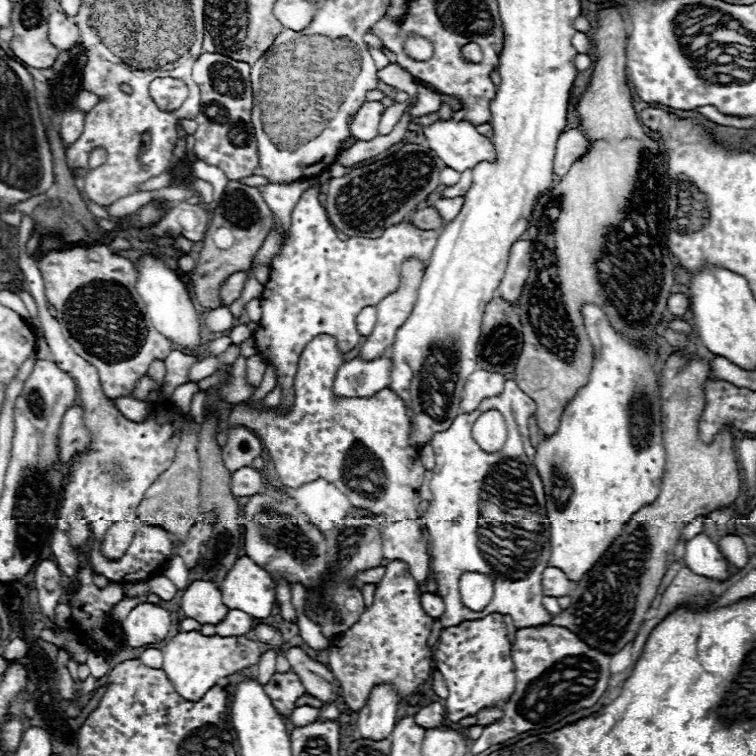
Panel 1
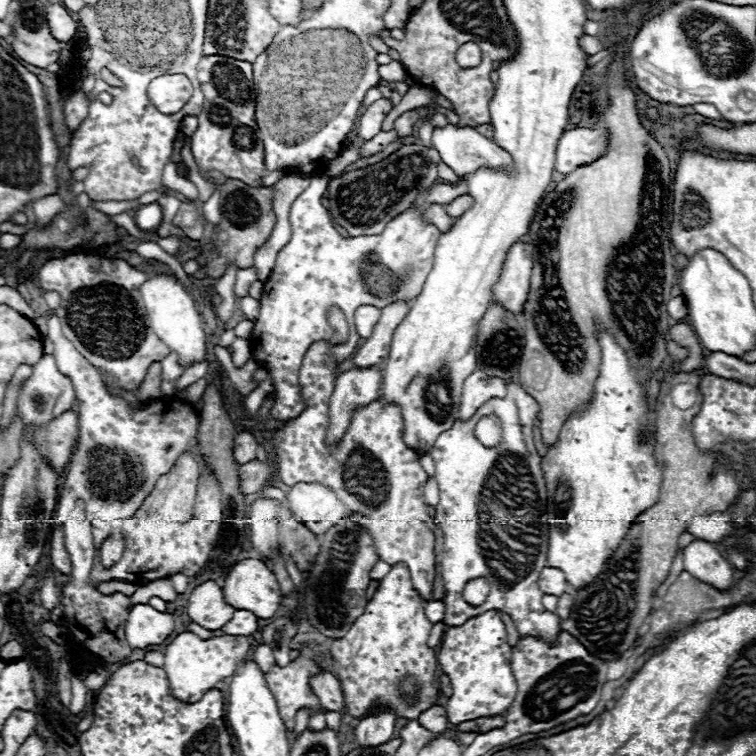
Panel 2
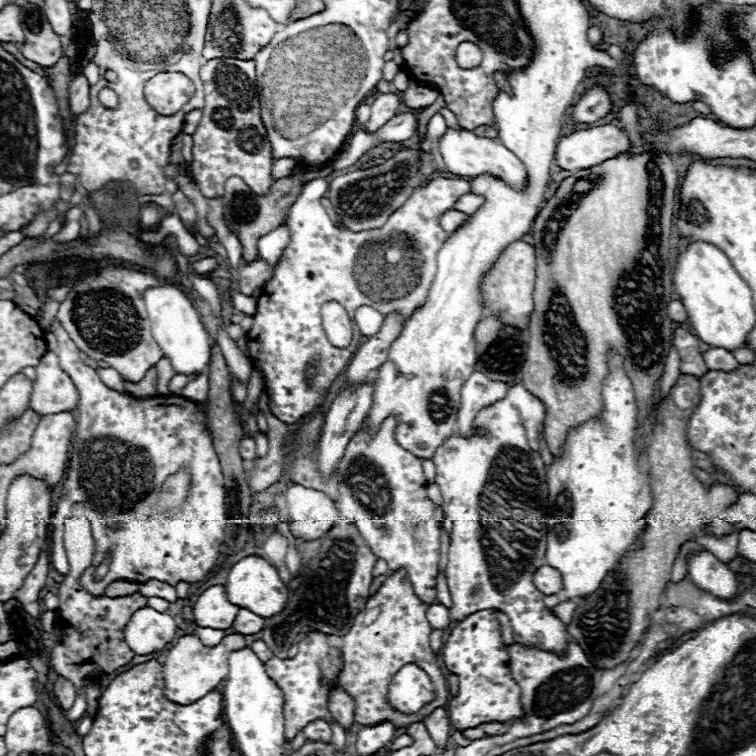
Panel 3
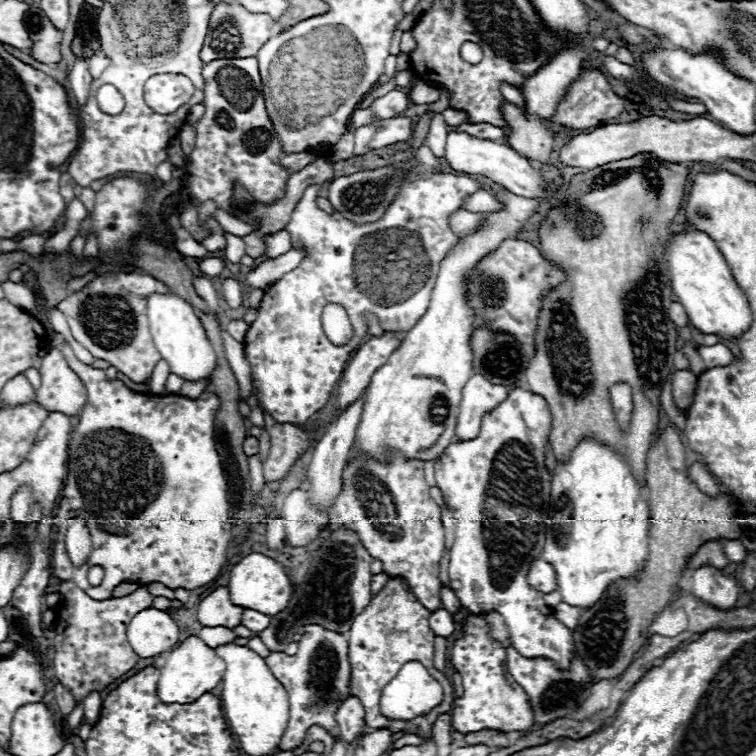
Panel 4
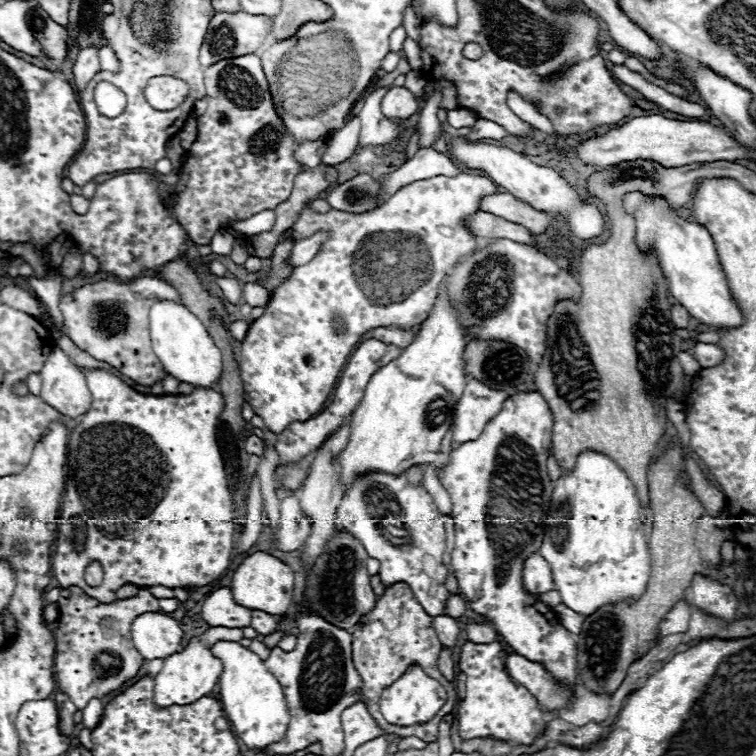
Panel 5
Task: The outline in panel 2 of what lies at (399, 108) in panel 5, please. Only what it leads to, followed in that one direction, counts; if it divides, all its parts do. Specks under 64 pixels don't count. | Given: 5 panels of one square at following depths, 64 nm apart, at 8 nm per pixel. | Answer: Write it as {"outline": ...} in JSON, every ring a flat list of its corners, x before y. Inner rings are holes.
{"outline":[[380,98,374,104,370,104,368,110,358,118,356,134,362,136,362,138,366,138,366,140,374,138,382,130,382,122,384,122,384,118,388,116,388,112,392,108,394,108,394,104,388,98]]}

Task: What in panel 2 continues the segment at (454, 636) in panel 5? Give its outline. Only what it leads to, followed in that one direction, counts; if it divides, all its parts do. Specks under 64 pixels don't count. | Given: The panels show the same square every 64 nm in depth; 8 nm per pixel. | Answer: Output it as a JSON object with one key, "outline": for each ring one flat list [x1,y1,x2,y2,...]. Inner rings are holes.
{"outline":[[428,600,428,602,424,602,424,610,426,610,426,618,432,624,444,620,444,602,440,602,440,600]]}

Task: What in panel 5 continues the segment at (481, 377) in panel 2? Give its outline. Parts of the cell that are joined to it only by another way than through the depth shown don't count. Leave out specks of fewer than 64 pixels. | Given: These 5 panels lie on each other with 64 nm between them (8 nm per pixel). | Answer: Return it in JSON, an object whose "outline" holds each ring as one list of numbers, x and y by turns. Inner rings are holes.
{"outline":[[470,380,456,406,452,444,460,446,468,440,476,440,482,434,484,426,498,414,506,398,508,398,506,392,490,390,482,382]]}

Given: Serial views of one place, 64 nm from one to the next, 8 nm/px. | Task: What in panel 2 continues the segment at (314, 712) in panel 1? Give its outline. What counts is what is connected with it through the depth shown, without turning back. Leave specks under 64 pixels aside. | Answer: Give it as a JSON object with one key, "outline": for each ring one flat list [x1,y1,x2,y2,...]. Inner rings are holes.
{"outline":[[301,709,297,712,295,718,294,735,299,736,308,726,310,712,306,709]]}

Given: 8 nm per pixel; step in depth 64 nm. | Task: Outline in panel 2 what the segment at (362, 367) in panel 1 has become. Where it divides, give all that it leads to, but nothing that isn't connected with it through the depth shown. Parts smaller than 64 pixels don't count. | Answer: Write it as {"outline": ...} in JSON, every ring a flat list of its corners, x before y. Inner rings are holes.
{"outline":[[372,366,366,370,350,368,338,376,334,394,330,398,330,426,326,434,328,450,336,450,338,442,352,422,352,412,358,406,366,406,378,398,380,384,380,366]]}

